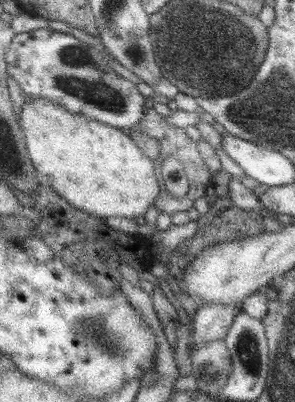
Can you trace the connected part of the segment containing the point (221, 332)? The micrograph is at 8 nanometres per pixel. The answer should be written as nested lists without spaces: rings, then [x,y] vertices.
[[[200,304],[193,321],[193,338],[190,348],[201,342],[225,340],[234,317],[242,311],[241,306],[231,304]]]

